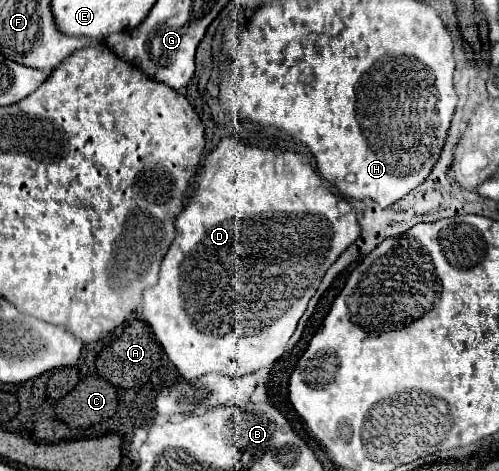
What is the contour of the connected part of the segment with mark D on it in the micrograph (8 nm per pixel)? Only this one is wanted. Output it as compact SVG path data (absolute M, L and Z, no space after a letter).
M222 139L222 143L206 157L202 171L198 173L196 189L190 197L190 203L176 217L176 223L178 223L176 237L170 245L170 251L166 253L166 257L162 261L158 283L144 291L142 319L152 327L154 335L160 341L160 345L164 347L168 359L176 365L176 369L180 371L180 375L184 379L196 379L196 377L202 377L208 373L220 373L220 375L240 379L240 377L254 373L262 367L272 367L284 355L286 343L290 341L290 337L298 325L298 319L306 311L306 305L308 305L310 297L316 293L324 273L340 257L340 253L350 243L354 243L356 237L360 235L360 225L356 221L354 207L342 195L334 195L322 183L318 173L308 163L304 163L300 153L296 153L296 151L284 153L284 165L276 165L274 159L276 159L274 151L258 149L258 147L242 147L232 139L230 141Z

